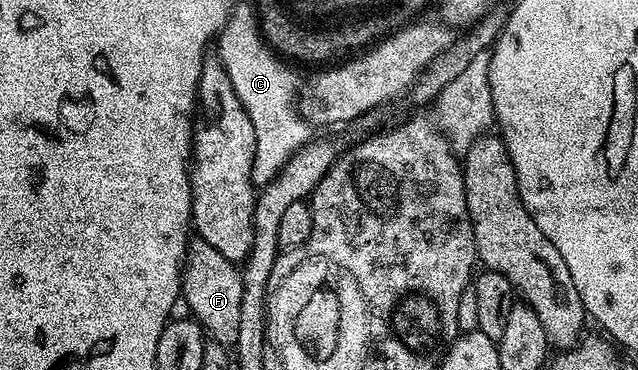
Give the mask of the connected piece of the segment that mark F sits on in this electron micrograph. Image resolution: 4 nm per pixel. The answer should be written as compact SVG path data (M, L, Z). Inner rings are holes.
M197 238L189 242L188 255L184 259L182 276L182 299L188 302L191 318L195 319L215 342L225 345L235 344L238 337L241 316L243 277L241 268L231 263L214 245Z

